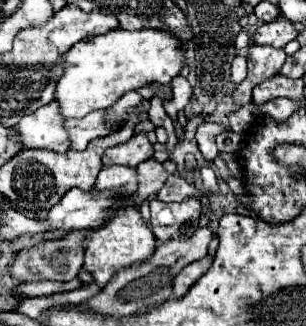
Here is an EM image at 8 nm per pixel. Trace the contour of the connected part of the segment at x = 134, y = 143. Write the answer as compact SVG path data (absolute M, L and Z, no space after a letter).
M134 133L126 143L108 147L102 161L104 165L128 165L138 167L138 163L150 159L154 153L152 143L144 133Z

